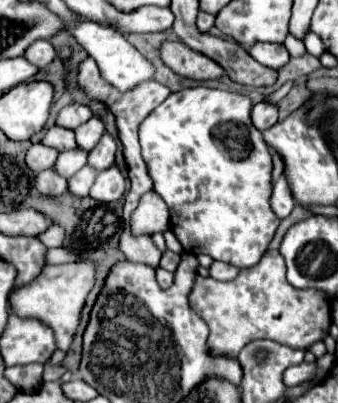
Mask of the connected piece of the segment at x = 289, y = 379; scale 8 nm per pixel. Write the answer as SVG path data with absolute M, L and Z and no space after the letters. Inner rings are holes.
M302 362L298 366L288 366L284 371L284 384L286 386L298 386L302 382L306 382L312 374L314 374L314 364L308 364L308 362Z

